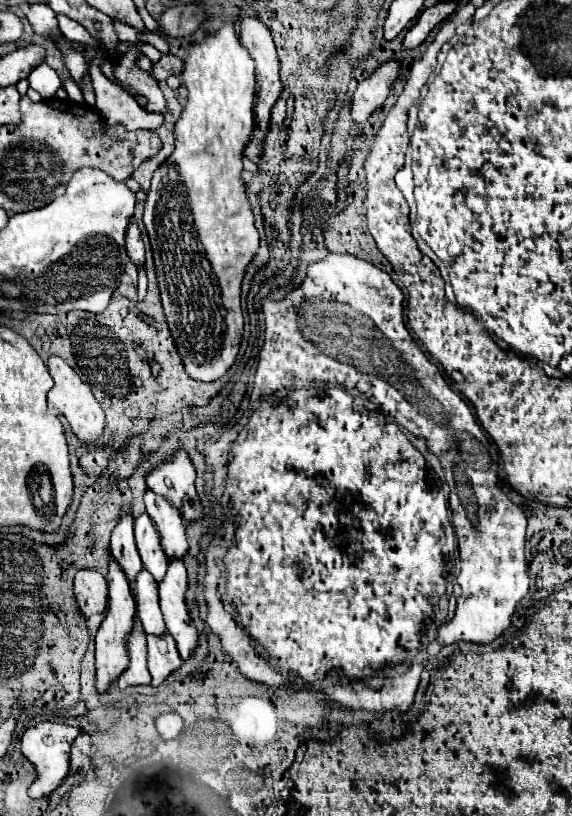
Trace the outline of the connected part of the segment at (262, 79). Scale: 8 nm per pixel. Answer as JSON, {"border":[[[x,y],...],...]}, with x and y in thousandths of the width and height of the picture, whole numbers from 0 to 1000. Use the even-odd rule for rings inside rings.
{"border":[[[423,13],[423,26],[420,26],[420,45],[423,53],[430,55],[430,60],[437,60],[437,67],[448,75],[448,116],[444,116],[444,138],[448,138],[448,153],[441,161],[441,168],[427,183],[427,190],[441,197],[451,200],[451,183],[458,183],[458,168],[465,165],[465,153],[472,146],[472,131],[479,129],[479,124],[486,121],[486,114],[493,112],[493,102],[486,94],[486,70],[483,70],[483,58],[476,50],[476,40],[472,36],[451,23],[451,21],[437,21],[427,18]]]}

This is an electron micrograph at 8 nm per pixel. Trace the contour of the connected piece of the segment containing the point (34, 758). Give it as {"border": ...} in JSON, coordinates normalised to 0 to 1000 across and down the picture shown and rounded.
{"border":[[[73,884],[38,901],[38,923],[45,930],[52,930],[66,945],[66,955],[56,960],[49,967],[52,977],[66,979],[77,974],[87,974],[119,950],[119,925],[122,925],[122,913],[136,903],[140,891],[126,891],[115,886],[98,886],[98,884]]]}

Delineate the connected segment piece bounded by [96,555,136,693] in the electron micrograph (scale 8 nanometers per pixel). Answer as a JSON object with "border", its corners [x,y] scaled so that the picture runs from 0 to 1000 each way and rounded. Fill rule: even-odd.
{"border":[[[192,680],[189,705],[192,705],[192,712],[189,712],[189,741],[182,751],[185,756],[168,776],[168,844],[175,849],[185,847],[196,835],[206,832],[206,825],[213,825],[213,820],[220,820],[220,793],[213,790],[213,786],[220,783],[220,771],[227,771],[231,759],[238,754],[238,741],[227,727],[227,714],[220,710],[220,702],[213,700],[213,695],[196,680]]]}

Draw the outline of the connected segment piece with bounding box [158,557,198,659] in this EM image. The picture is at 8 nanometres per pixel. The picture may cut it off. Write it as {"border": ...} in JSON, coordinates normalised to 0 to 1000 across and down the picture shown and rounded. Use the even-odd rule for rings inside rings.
{"border":[[[301,683],[287,710],[276,712],[276,729],[280,729],[280,744],[287,751],[290,771],[304,778],[318,808],[329,808],[346,783],[343,768],[336,766],[322,739],[325,714],[329,714],[329,707],[325,707],[318,685],[311,688],[308,683]]]}

